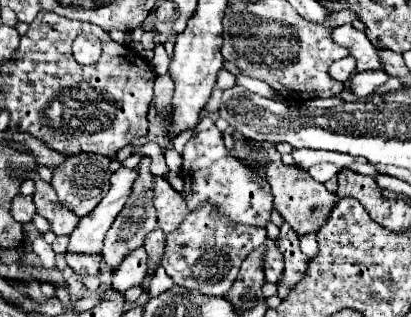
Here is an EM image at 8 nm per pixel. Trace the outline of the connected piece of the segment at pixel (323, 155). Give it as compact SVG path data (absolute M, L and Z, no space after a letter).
M294 148L292 150L292 158L296 164L302 164L304 168L310 168L314 164L320 164L320 162L332 162L332 164L338 164L338 166L348 166L354 162L352 156L344 156L344 154L338 154L338 152L324 152L324 150L310 150L310 148Z

